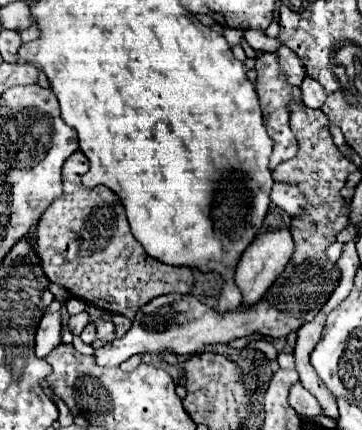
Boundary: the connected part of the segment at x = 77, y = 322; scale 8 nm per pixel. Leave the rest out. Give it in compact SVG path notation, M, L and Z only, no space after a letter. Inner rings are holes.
M79 312L79 314L75 314L75 316L69 318L67 326L69 326L69 330L71 330L73 334L81 334L83 328L87 326L87 322L89 322L89 314L87 314L87 312Z

